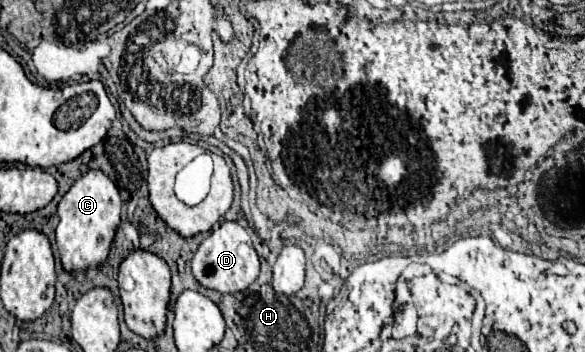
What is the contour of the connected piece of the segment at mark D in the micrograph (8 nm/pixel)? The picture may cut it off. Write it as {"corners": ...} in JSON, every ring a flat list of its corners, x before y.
{"corners":[[222,222,216,224,210,230,210,236,198,246,194,258,192,258,192,272,196,280,210,290,222,292,222,294,234,294,246,290,260,272,260,260,252,246,250,234,238,224,238,222]]}

